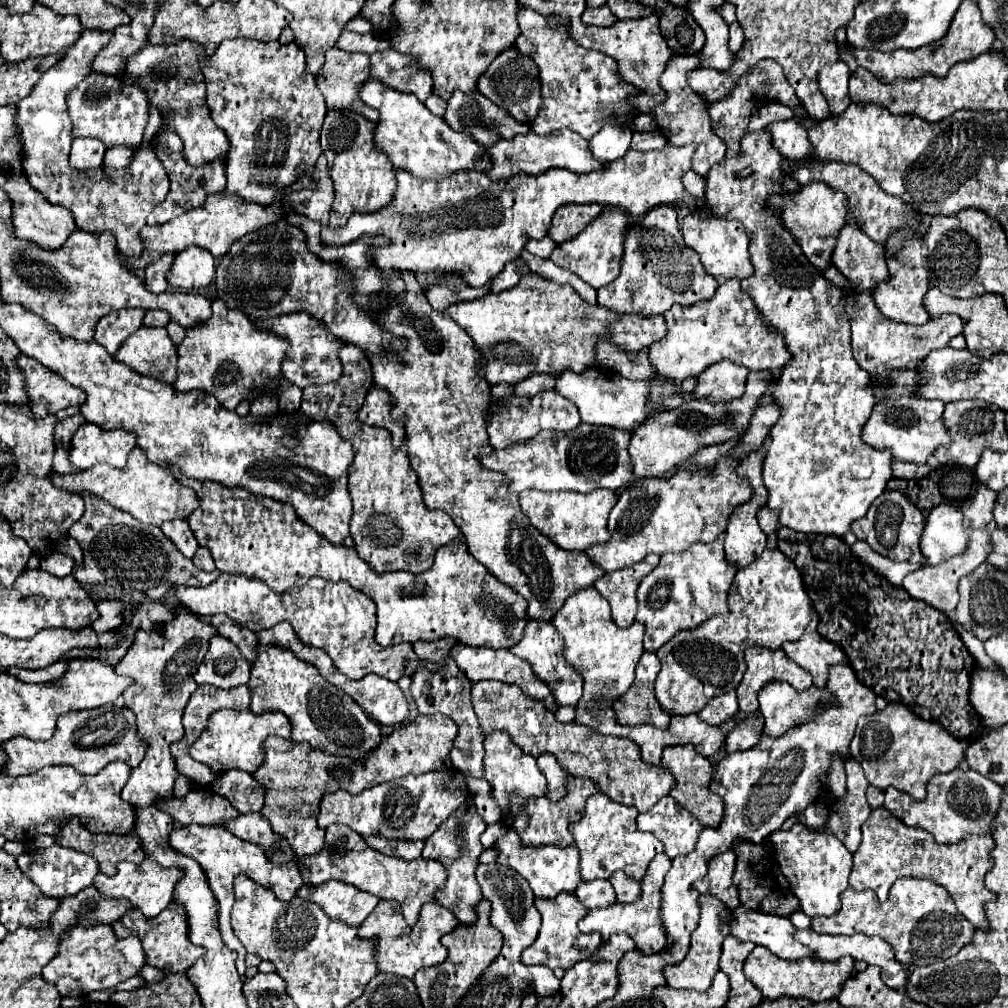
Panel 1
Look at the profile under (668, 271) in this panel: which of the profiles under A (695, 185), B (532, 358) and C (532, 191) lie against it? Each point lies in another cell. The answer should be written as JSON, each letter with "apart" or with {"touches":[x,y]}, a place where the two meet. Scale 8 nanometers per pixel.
{"A":"apart","B":{"touches":[621,313]},"C":{"touches":[654,207]}}

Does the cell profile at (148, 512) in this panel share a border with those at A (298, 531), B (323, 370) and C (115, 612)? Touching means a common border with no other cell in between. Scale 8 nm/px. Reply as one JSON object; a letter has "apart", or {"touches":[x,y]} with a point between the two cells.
{"A":{"touches":[184,485]},"B":"apart","C":"apart"}

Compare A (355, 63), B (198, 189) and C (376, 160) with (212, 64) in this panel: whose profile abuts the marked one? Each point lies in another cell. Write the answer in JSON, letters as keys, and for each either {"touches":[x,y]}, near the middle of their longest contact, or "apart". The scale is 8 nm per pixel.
{"A":{"touches":[321,93]},"B":{"touches":[225,174]},"C":{"touches":[320,132]}}

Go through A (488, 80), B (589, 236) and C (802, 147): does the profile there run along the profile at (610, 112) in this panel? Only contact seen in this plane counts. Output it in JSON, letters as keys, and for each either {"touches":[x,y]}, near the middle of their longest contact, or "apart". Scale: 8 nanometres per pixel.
{"A":{"touches":[539,79]},"B":"apart","C":"apart"}

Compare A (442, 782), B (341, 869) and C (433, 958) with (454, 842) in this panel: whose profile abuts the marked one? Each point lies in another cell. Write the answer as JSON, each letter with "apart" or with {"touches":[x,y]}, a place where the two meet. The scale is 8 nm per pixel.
{"A":{"touches":[443,822]},"B":{"touches":[444,869]},"C":{"touches":[447,909]}}

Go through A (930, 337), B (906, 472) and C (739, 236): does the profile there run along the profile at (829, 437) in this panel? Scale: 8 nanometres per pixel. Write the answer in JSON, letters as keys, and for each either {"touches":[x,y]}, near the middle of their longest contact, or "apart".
{"A":{"touches":[850,342]},"B":{"touches":[891,468]},"C":{"touches":[746,233]}}

